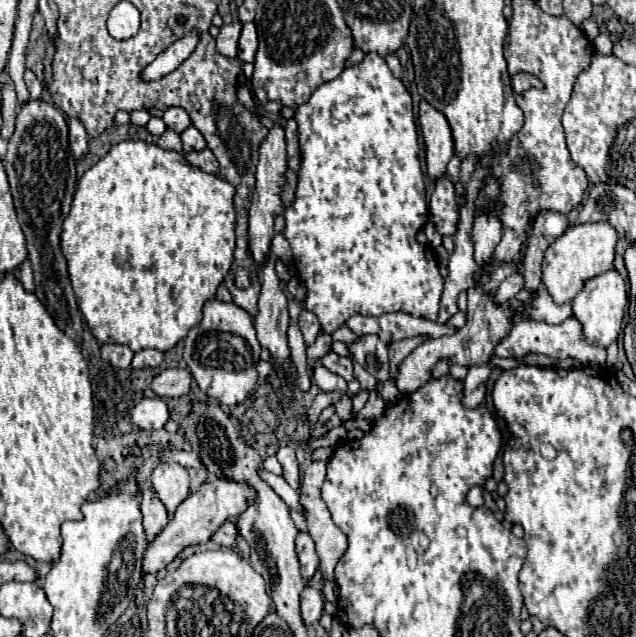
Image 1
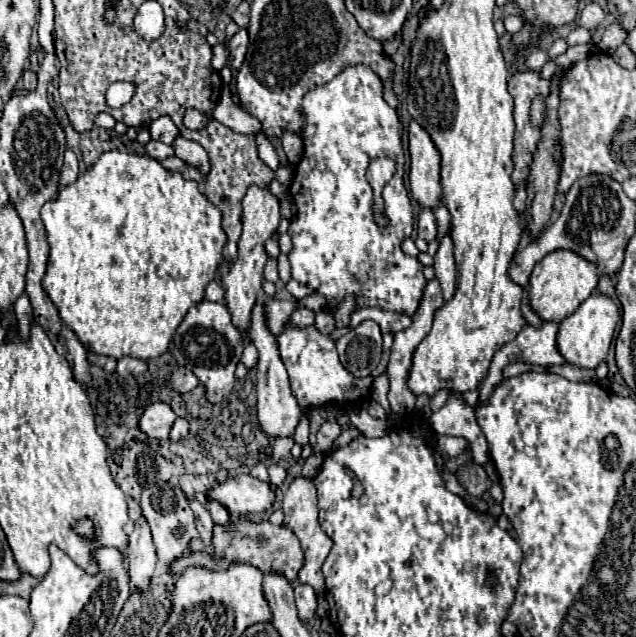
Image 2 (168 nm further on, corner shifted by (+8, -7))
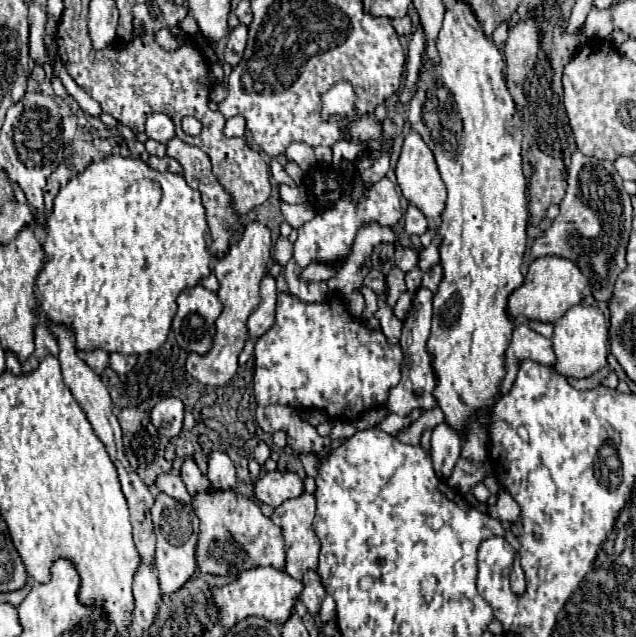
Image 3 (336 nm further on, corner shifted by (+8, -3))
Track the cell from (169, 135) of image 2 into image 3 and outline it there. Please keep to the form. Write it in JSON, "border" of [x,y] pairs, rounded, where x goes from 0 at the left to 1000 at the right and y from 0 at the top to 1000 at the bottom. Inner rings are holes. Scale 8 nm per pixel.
{"border":[[[239,179],[230,188],[228,209],[233,217],[261,226],[274,214],[274,195],[261,179]]]}

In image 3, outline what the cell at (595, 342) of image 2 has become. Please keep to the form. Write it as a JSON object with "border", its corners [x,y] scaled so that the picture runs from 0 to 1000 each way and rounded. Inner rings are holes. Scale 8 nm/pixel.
{"border":[[[909,477],[896,484],[874,509],[868,527],[868,549],[874,556],[871,581],[890,593],[925,593],[953,575],[956,559],[956,505],[937,480]]]}

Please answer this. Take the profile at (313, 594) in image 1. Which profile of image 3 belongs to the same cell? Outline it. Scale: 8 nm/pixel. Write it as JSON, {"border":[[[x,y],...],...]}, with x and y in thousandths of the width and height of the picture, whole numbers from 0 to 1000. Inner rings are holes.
{"border":[[[484,895],[475,907],[478,914],[478,926],[475,926],[475,936],[472,936],[472,945],[484,954],[487,964],[500,964],[503,958],[503,948],[506,942],[513,939],[513,923],[500,904],[497,895]]]}

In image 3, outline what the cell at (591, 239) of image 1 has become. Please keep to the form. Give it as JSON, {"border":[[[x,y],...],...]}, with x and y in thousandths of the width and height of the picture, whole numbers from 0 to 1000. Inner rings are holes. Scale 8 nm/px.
{"border":[[[855,402],[843,405],[824,433],[824,446],[811,452],[799,468],[799,496],[808,502],[814,496],[827,502],[849,502],[849,505],[874,505],[887,496],[887,490],[906,477],[915,474],[915,462],[925,449],[925,440],[918,440],[918,430],[899,414],[896,408],[874,405],[874,402]]]}

